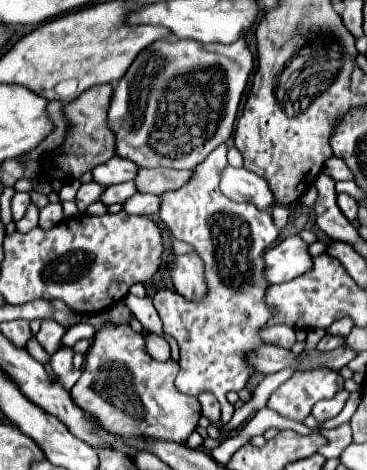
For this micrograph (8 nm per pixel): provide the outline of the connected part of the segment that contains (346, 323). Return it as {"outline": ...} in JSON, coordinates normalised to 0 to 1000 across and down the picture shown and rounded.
{"outline":[[[918,681],[913,689],[902,689],[902,698],[891,698],[891,711],[935,715],[935,719],[946,719],[951,706],[956,706],[956,681]]]}

